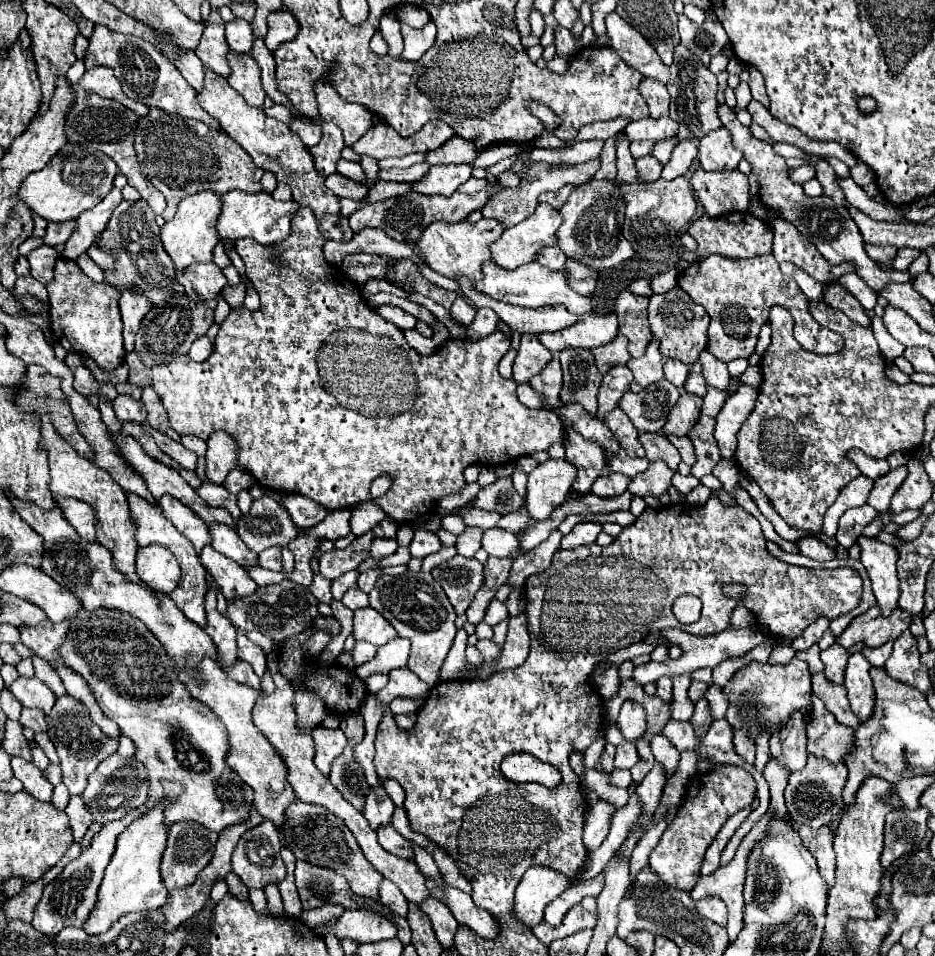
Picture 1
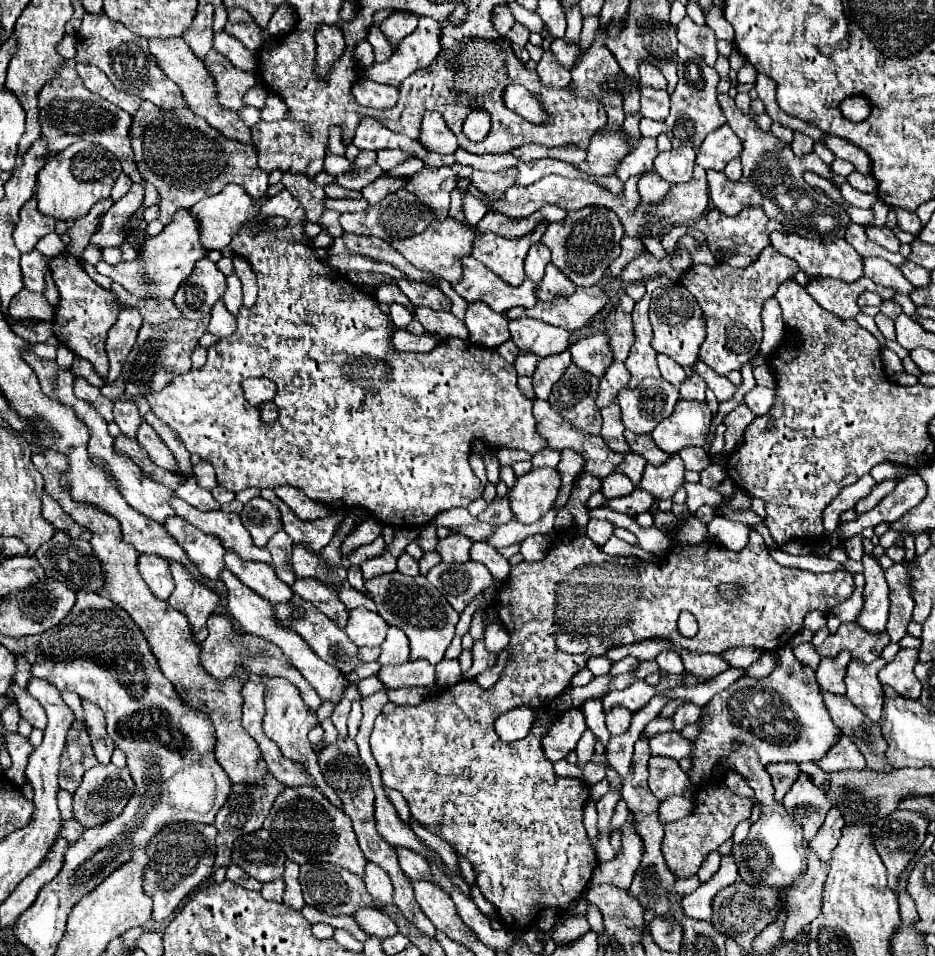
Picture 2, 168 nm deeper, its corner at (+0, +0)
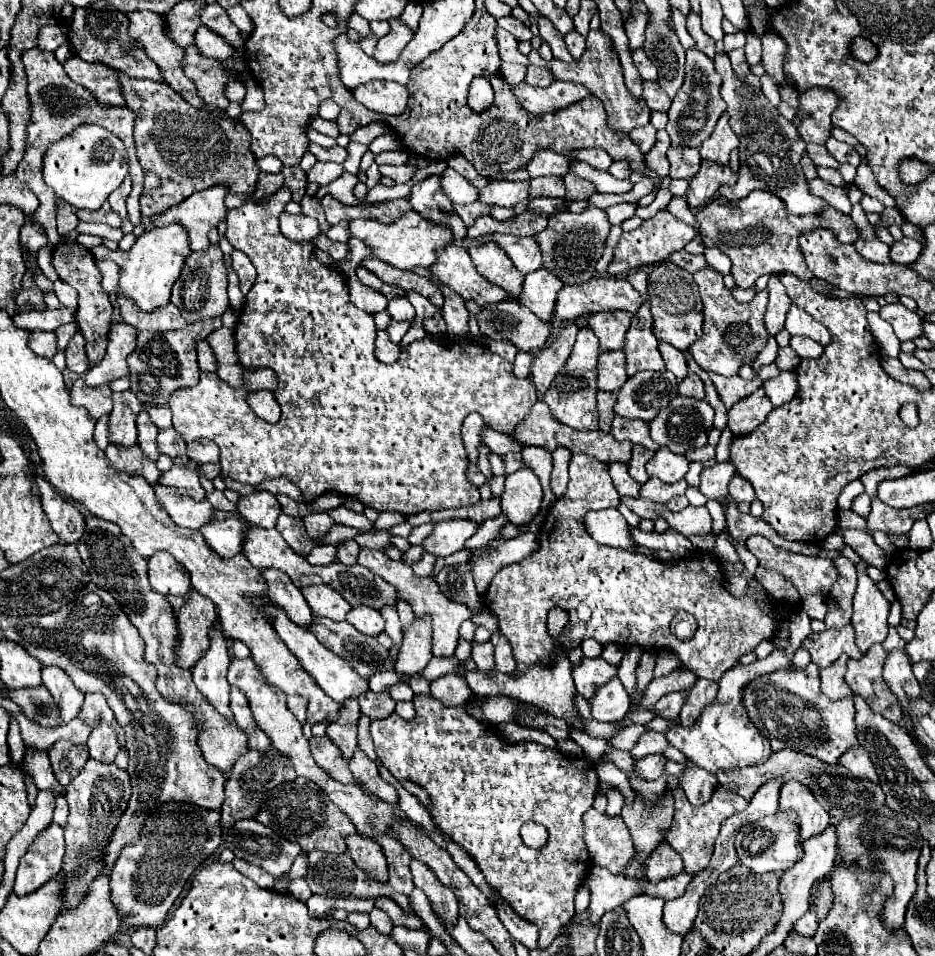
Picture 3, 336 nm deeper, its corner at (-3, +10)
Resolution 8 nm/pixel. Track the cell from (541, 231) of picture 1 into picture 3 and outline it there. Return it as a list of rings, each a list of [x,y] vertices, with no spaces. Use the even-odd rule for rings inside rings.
[[[486,242],[486,246],[472,246],[468,252],[474,266],[486,280],[502,286],[514,298],[520,296],[524,274],[514,268],[506,254],[502,254],[502,246],[496,242]]]

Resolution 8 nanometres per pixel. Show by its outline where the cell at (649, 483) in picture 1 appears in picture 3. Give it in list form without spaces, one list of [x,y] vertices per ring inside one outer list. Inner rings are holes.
[[[660,448],[654,458],[646,464],[646,472],[652,478],[660,478],[666,484],[682,480],[688,472],[688,460],[682,454],[674,454],[666,448]]]

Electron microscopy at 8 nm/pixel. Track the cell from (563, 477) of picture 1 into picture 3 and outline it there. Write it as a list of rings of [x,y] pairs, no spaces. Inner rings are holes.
[[[520,468],[506,476],[506,490],[502,494],[502,512],[512,524],[528,524],[540,510],[544,490],[540,478],[530,468]]]

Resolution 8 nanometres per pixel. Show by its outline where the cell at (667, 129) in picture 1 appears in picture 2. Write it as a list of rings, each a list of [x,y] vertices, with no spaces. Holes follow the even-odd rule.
[[[641,118],[641,136],[651,136],[651,138],[657,138],[659,134],[665,134],[665,132],[667,132],[665,122],[655,122],[655,120]]]

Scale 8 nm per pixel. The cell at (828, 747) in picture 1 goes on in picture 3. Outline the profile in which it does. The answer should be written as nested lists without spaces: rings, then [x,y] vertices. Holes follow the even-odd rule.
[[[852,746],[842,758],[838,760],[842,766],[846,766],[856,778],[868,778],[872,782],[878,782],[878,774],[874,764],[870,762],[866,750],[862,746]]]

